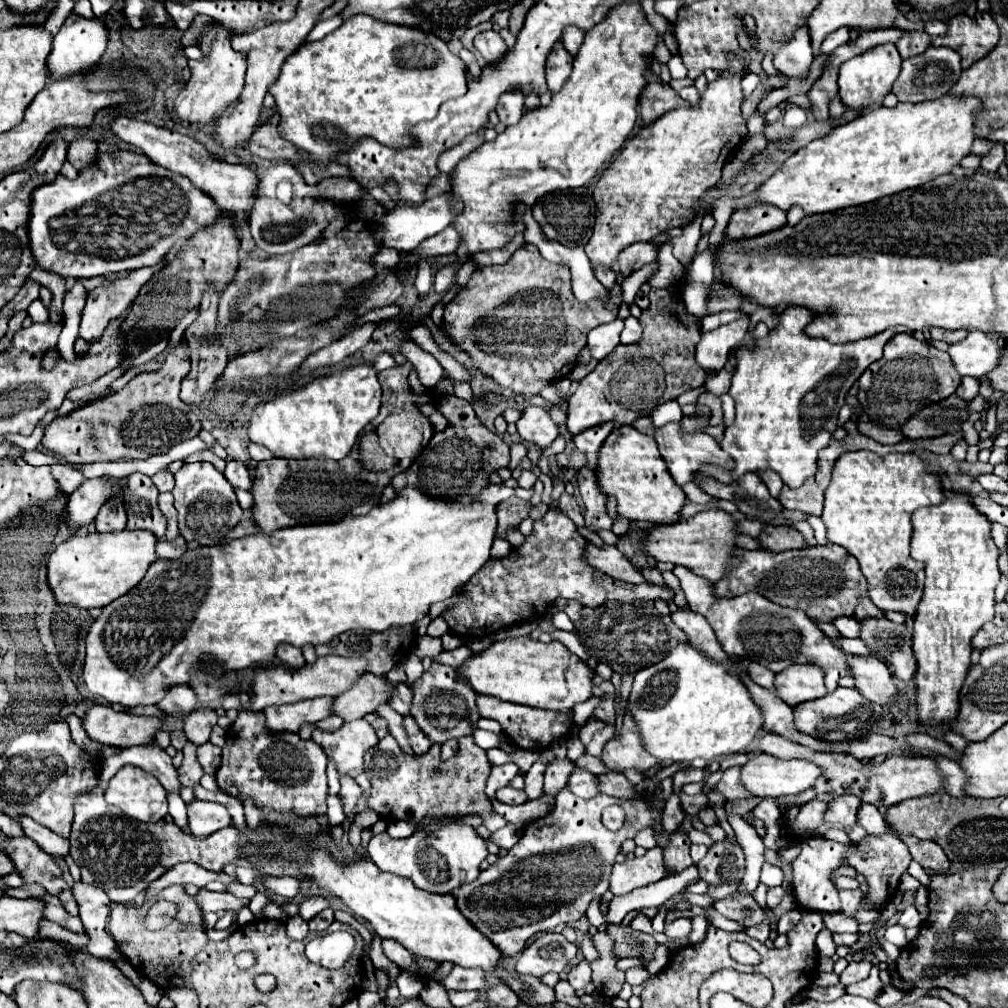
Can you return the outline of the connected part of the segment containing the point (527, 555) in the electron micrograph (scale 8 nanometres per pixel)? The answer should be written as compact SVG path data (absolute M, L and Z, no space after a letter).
M549 510L541 520L533 524L533 532L527 536L527 542L519 548L513 548L505 558L501 560L489 560L463 588L463 594L467 596L465 602L455 604L451 610L445 610L441 616L449 624L449 632L457 636L465 636L465 630L481 630L483 634L497 632L501 628L509 628L513 624L521 622L535 622L545 614L545 606L551 604L557 598L565 600L577 600L587 608L595 608L603 604L605 600L619 600L619 602L633 602L633 600L669 600L673 598L673 590L659 588L655 584L625 584L621 580L613 580L611 576L605 576L597 568L591 568L585 560L585 546L587 540L577 532L575 524L561 512L561 510Z

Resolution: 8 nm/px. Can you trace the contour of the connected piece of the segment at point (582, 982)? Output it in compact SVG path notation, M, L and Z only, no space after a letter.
M581 960L581 962L567 974L567 980L569 980L569 984L571 984L575 990L585 988L585 986L591 982L589 962L587 962L587 960Z

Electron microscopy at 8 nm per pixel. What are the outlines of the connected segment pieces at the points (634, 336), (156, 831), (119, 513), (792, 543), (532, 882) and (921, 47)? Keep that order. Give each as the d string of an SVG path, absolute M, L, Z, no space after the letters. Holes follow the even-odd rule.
M625 318L625 328L621 332L621 344L633 344L641 340L641 324L637 318Z
M99 786L93 792L85 792L85 796L77 798L75 822L69 840L71 858L81 868L81 878L87 884L103 888L111 902L117 904L133 902L149 882L157 880L179 862L195 862L211 872L221 872L225 864L241 858L235 828L225 828L213 836L197 838L165 820L161 824L141 824L137 820L129 820L127 816L119 816L119 810L105 802ZM145 858L151 860L147 860L147 870L141 878L141 864Z
M123 494L107 500L101 506L101 510L99 510L97 518L95 518L95 524L97 524L97 532L119 532L119 530L125 530L127 512L125 512L125 506L123 506Z
M763 526L763 532L759 536L759 542L763 548L769 548L771 552L791 550L791 548L807 548L805 536L789 526Z
M565 786L555 796L553 810L545 818L529 822L507 856L483 870L477 880L453 892L457 906L463 916L503 952L503 956L515 956L535 932L553 930L559 924L575 926L575 922L585 916L591 900L607 892L607 878L615 864L615 856L627 838L635 838L637 832L653 828L657 846L665 848L669 836L663 828L661 814L663 808L645 794L631 800L597 794L591 800L583 800ZM609 804L621 804L627 812L625 826L617 832L609 832L601 824L601 810Z
M907 32L901 40L895 42L899 54L903 60L911 58L911 56L917 56L917 54L923 54L931 44L931 36L925 34L925 32Z

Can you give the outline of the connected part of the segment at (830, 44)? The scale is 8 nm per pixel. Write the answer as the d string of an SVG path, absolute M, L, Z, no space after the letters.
M841 28L839 32L833 32L833 34L829 34L827 36L827 40L823 42L823 48L821 48L821 52L823 54L829 54L829 52L833 52L837 46L841 46L841 44L845 44L845 42L849 42L849 30L847 28Z

